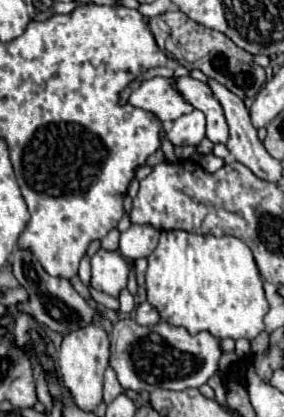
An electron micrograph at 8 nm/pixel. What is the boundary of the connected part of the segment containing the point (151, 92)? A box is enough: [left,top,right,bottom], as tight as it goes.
[130,78,194,122]

